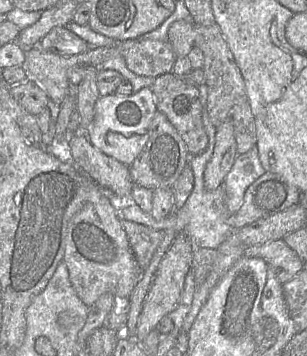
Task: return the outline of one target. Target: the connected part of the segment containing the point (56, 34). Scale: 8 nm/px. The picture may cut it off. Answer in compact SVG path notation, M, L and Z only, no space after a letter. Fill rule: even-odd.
M55 27L39 42L38 47L61 56L87 52L92 47L74 34L69 27Z

